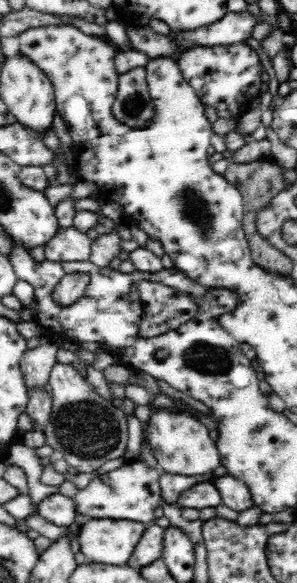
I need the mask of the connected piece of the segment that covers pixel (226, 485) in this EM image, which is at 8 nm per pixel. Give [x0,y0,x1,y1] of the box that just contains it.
[212,473,254,512]

